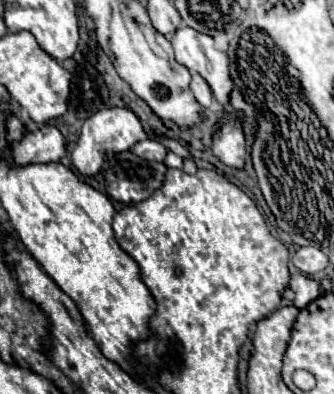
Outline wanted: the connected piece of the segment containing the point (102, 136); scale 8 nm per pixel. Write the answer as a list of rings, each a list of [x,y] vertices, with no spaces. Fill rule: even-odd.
[[[103,107],[89,115],[81,127],[81,135],[77,141],[77,147],[73,149],[73,165],[81,175],[97,175],[103,167],[107,153],[121,153],[125,149],[131,149],[137,141],[145,139],[147,131],[143,129],[137,115],[125,107]]]

